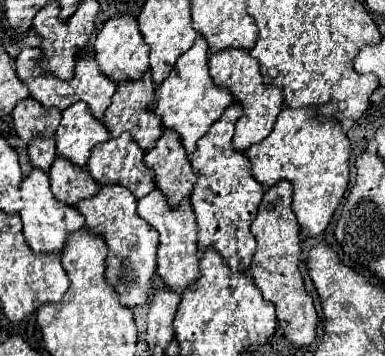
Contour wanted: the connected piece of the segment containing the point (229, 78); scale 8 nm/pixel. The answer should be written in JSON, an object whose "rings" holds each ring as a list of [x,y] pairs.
{"rings":[[[224,48],[222,52],[210,54],[208,68],[210,68],[212,80],[218,86],[226,86],[244,108],[242,118],[236,122],[236,134],[234,134],[234,140],[232,140],[234,148],[236,150],[246,150],[252,144],[264,140],[268,136],[268,132],[274,128],[276,116],[282,110],[282,102],[284,102],[282,88],[264,84],[262,74],[260,74],[260,64],[258,64],[258,60],[254,60],[250,56],[250,50],[246,50],[246,48],[232,48],[232,50]]]}

